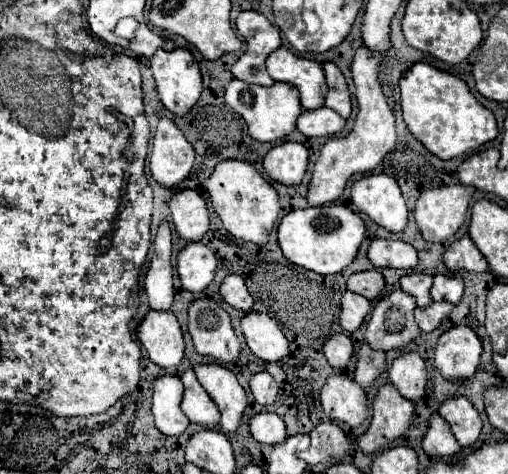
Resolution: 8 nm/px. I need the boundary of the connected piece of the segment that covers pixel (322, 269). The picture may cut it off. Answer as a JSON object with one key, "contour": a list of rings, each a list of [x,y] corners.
{"contour":[[[320,206],[320,208],[304,208],[288,212],[278,226],[278,244],[284,256],[306,270],[314,270],[318,274],[338,274],[358,254],[358,248],[366,236],[366,226],[362,218],[352,212],[348,206]]]}

